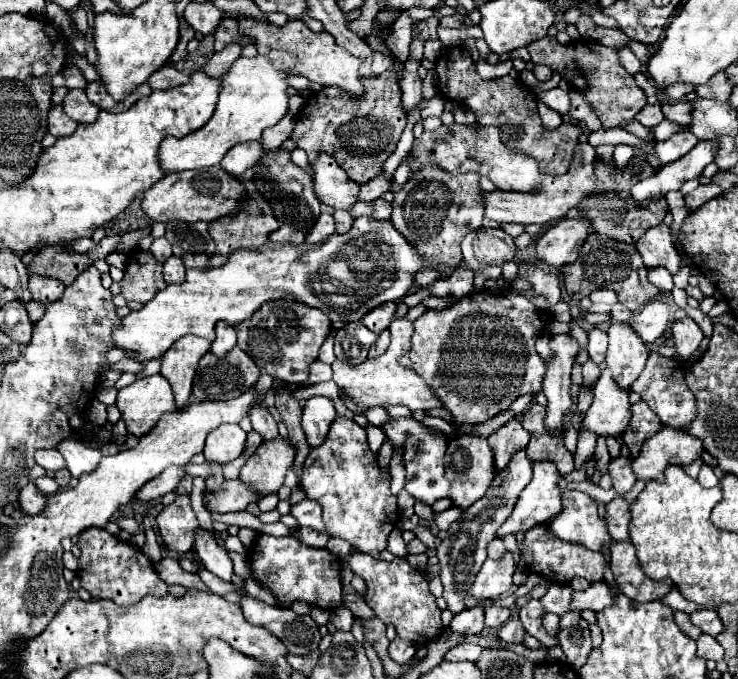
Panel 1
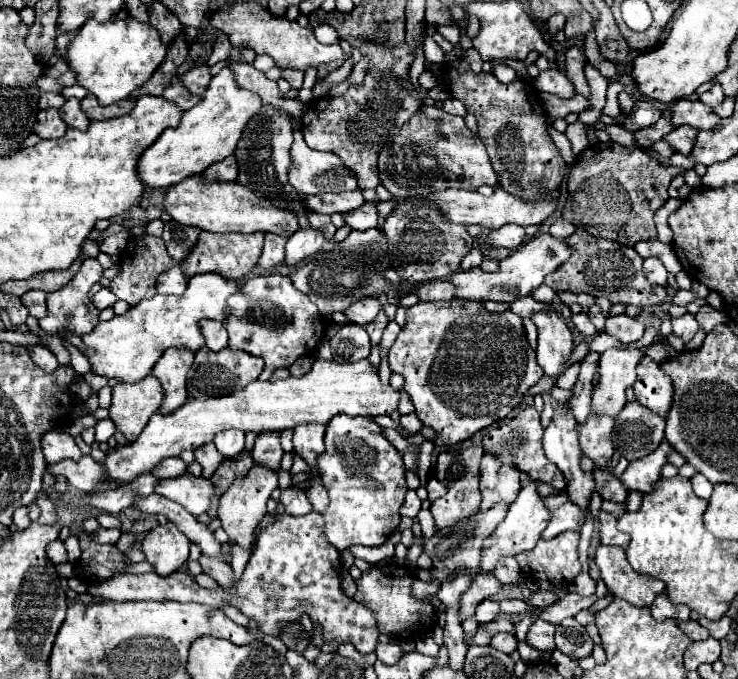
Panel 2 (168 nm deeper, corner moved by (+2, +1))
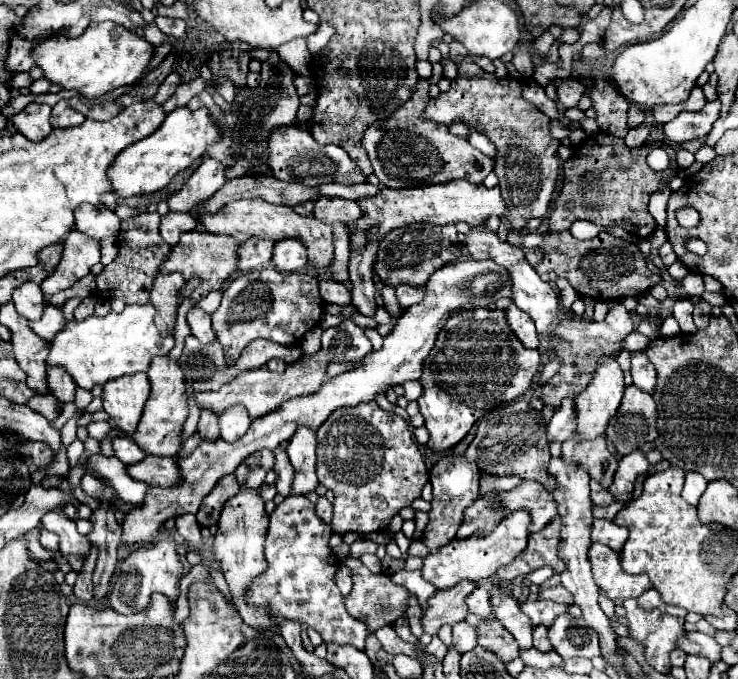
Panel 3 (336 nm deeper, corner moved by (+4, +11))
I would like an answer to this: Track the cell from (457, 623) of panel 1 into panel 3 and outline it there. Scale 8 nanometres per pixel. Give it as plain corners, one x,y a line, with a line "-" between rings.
465,621
453,625
453,645
459,649
459,653
471,651
473,645
477,645
477,633
475,633
475,627
467,625

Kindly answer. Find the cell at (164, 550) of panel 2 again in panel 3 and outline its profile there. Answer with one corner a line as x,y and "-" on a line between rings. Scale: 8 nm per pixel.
161,539
159,543
153,543
149,547
141,547
123,561
119,561
117,569
117,581
113,583
113,589
109,593
109,605
117,613
133,613
135,609
143,609
149,603
151,593
163,593
169,599
177,599
179,595
179,579
183,577
183,563
179,561
179,553
175,549
173,539

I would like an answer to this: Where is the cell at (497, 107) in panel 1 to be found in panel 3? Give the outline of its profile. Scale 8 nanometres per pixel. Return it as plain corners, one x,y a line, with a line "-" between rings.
507,75
503,79
495,77
457,77
447,93
427,103
425,119
449,125
453,119
475,125
485,133
497,147
495,173
499,177
501,195
509,205
509,215
513,227
519,231
533,217
545,217
551,205
559,175
559,139
549,133
549,117
543,115
533,103
525,101
521,95
521,81

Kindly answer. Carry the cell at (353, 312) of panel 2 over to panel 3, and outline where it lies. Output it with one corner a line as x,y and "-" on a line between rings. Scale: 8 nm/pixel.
319,281
319,293
325,303
335,303
341,307
351,305
351,291
339,281

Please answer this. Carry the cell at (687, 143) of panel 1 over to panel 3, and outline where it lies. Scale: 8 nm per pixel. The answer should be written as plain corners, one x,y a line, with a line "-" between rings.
717,99
717,101
709,101
697,113
687,113
687,111
679,113
673,121
663,125
665,135
675,143
685,143
705,137
713,127
713,121
719,119
719,111
721,111
721,101

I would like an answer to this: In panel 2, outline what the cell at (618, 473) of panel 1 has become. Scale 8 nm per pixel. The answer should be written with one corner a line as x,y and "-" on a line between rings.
593,471
595,477
595,489
601,495
601,499
623,503
627,499
627,489
623,483
619,483
619,477
615,475
603,475
601,471

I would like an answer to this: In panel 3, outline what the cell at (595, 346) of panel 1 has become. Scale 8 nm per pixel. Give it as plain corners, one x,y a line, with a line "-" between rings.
565,397
565,401
561,401
561,405
555,409
555,413
547,425
549,441
563,443
577,429
577,411
573,409
573,401
575,401
575,397

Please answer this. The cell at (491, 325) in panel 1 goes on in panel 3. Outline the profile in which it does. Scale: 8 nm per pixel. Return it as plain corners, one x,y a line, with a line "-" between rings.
477,307
451,315
437,335
419,377
423,393
417,403
431,435
427,447
445,451
457,445
489,409
521,397
529,389
539,365
541,353
523,347
511,331
503,309

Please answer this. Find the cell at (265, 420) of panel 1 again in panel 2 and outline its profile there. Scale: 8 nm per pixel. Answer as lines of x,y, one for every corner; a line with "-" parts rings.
263,431
253,447
253,463
255,465
263,465
271,471
279,471
281,469
281,457
283,457
283,449
279,445
279,433
277,431

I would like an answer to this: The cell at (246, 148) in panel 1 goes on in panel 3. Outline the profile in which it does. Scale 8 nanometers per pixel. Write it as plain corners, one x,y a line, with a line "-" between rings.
205,157
205,161
201,161
201,165
193,171
183,189
167,199
169,209
189,211
197,201
209,199
217,189
221,189
221,185
225,185
225,181
225,165
221,165
221,161

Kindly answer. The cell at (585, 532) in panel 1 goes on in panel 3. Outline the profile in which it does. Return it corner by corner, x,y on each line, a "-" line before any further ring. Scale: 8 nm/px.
525,481
513,491
503,491
499,499
509,513
515,509
529,509
529,531
533,533
541,531
553,517
557,517
557,501
553,501
553,495
543,485
537,485
537,481

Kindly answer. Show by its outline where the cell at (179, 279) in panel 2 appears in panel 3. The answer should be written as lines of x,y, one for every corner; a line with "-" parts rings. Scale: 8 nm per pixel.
159,273
153,281
151,289
151,303
157,307
155,323
161,329
161,333
167,333
175,325
175,315
177,315
177,291
183,287
185,279
181,279
181,273

